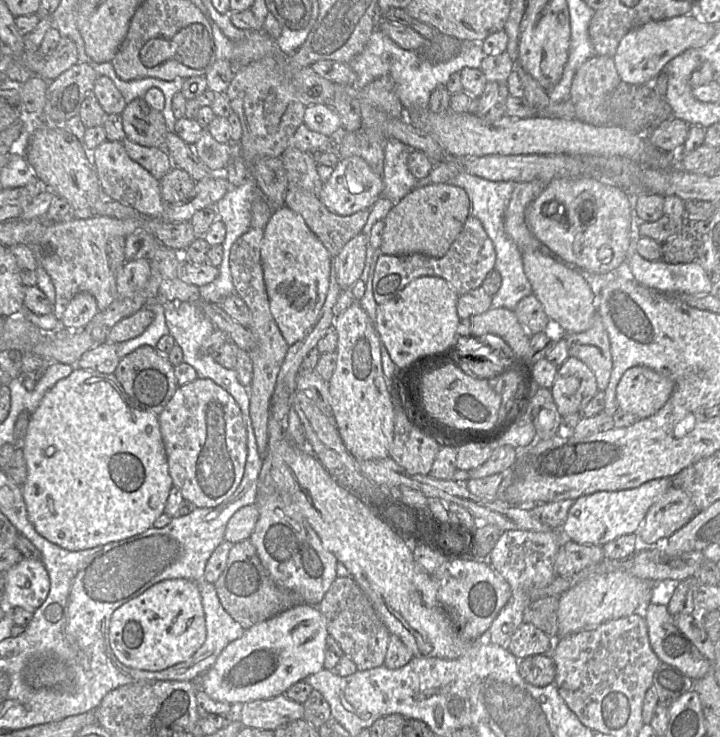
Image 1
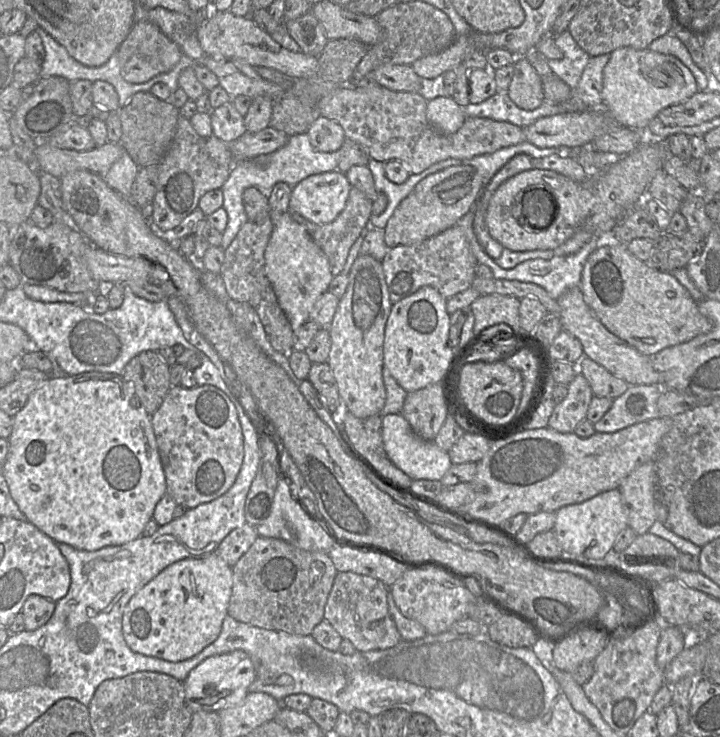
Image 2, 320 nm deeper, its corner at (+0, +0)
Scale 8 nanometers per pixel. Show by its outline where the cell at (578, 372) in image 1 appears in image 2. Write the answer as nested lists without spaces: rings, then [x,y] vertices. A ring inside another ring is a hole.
[[[577,373],[568,385],[566,398],[555,405],[548,428],[559,433],[574,433],[576,427],[586,419],[593,396],[588,381]]]

